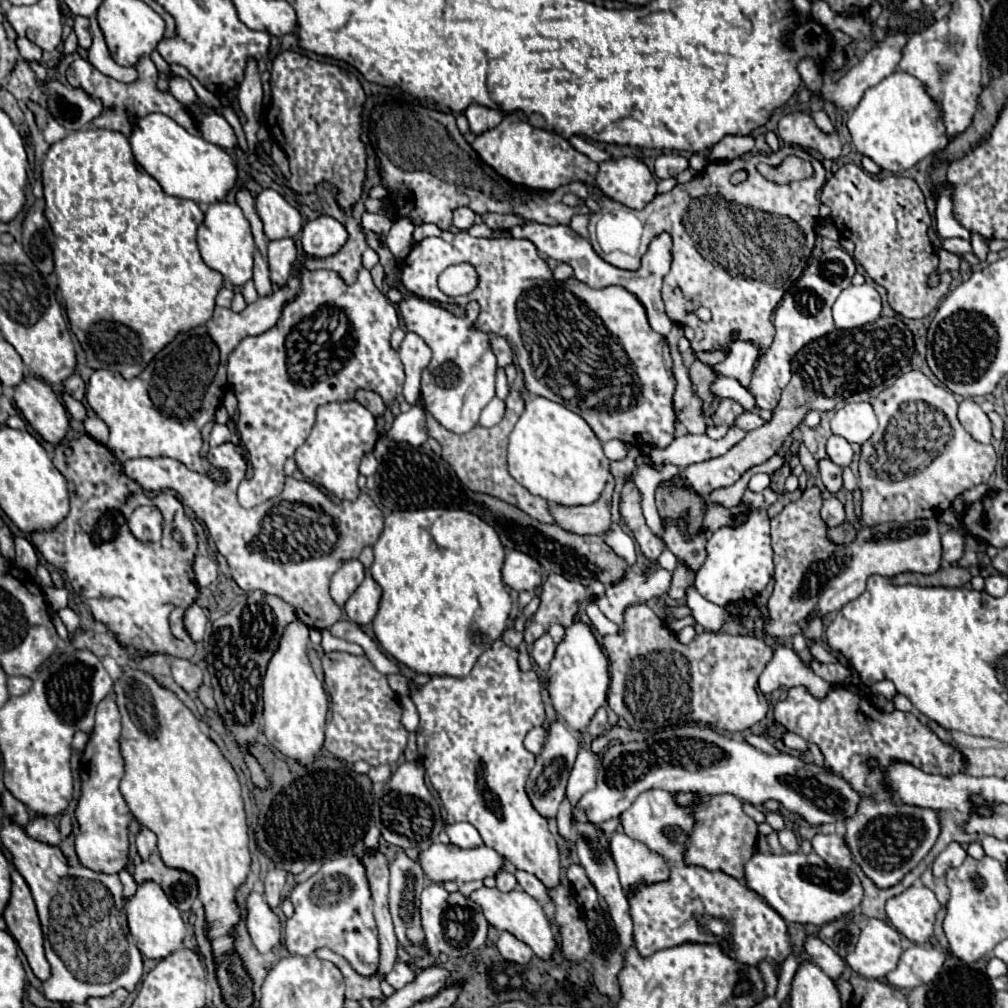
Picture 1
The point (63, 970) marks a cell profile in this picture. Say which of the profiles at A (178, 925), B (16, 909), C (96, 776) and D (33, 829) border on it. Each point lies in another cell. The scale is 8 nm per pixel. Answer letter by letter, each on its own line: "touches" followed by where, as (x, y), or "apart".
A: touches (130, 931)
B: touches (38, 917)
C: touches (97, 871)
D: touches (38, 840)

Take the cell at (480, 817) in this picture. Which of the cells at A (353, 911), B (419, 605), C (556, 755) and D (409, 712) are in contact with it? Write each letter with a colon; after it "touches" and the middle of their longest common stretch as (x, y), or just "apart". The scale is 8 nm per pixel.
A: apart
B: touches (472, 666)
C: touches (532, 804)
D: touches (416, 711)

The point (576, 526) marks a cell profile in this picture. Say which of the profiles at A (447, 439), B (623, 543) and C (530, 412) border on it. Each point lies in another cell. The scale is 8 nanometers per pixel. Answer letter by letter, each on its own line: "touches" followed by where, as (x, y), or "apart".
A: touches (551, 513)
B: touches (608, 531)
C: touches (582, 503)

